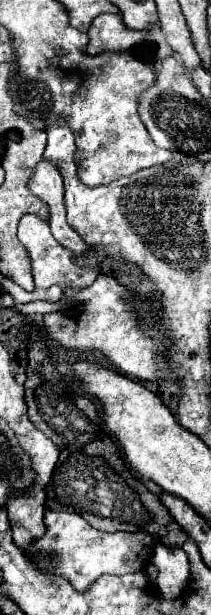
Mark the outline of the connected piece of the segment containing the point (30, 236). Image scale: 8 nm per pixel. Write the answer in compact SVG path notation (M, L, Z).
M27 214L21 218L19 222L19 240L21 244L27 248L31 262L33 262L33 278L35 278L35 286L37 288L49 288L53 284L59 284L63 288L83 288L83 286L91 286L91 282L95 282L97 278L97 270L95 268L87 268L87 266L77 266L79 258L75 254L71 254L71 250L63 248L51 234L49 226L45 220Z

